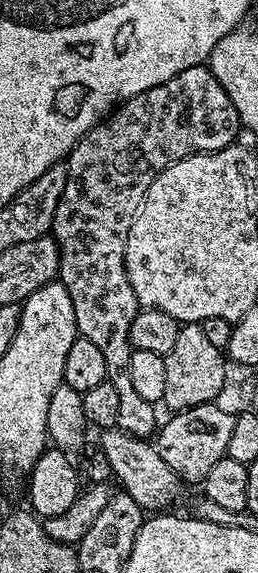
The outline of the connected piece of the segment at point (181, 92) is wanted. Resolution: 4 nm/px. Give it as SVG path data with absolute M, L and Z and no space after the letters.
M206 65L194 66L185 68L185 72L173 76L173 80L165 80L165 84L149 88L116 106L103 121L95 123L95 127L71 149L65 159L67 183L50 229L55 243L59 245L58 281L69 292L69 300L73 300L78 337L90 340L100 350L101 356L105 356L107 381L117 388L117 427L136 438L147 440L156 433L157 406L138 395L133 388L133 379L129 377L132 351L129 328L141 309L127 275L129 228L139 215L143 198L156 174L177 160L188 158L190 154L208 154L232 145L238 139L235 138L238 134L241 134L241 127L233 100L225 96L225 88L217 84L217 78L210 68Z

